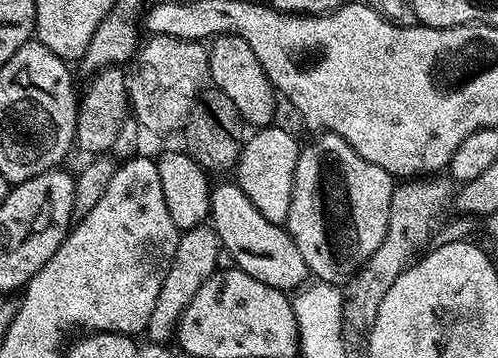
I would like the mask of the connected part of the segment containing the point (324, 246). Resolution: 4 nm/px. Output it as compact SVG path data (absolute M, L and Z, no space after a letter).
M330 133L320 134L311 144L299 152L293 197L289 205L289 217L285 224L293 237L301 257L305 257L308 272L320 283L343 285L352 279L377 247L385 241L386 227L389 225L389 203L392 200L396 180L381 165L365 161L341 137Z

